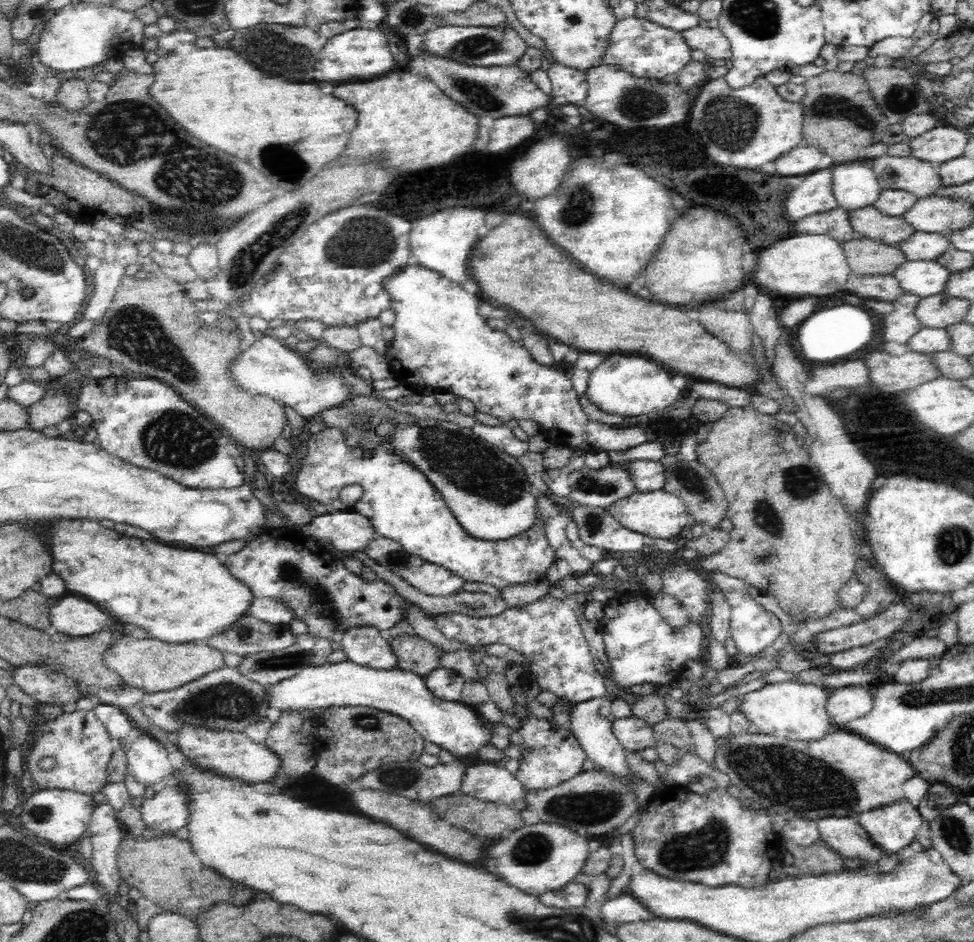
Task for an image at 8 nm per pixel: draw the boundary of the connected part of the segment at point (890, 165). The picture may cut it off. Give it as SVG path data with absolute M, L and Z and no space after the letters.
M886 154L873 162L873 172L883 190L905 190L922 199L936 195L938 190L944 188L938 163Z

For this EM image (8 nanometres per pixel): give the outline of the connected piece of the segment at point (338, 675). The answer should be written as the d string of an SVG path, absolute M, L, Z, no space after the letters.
M352 661L338 663L326 662L322 666L306 666L298 668L298 672L288 678L276 682L274 686L266 687L265 703L272 708L278 708L281 712L292 712L294 710L325 709L330 706L367 706L388 712L406 720L424 741L434 742L442 749L450 752L459 759L469 762L478 760L478 750L484 743L489 742L490 731L493 723L485 720L473 706L468 706L461 701L448 702L435 696L427 688L425 677L420 677L414 672L404 671L402 668L388 668L388 670L377 670L368 668Z

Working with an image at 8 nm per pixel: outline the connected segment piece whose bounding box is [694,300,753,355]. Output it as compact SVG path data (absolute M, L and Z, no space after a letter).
M720 300L706 301L694 309L698 310L701 325L732 349L736 349L736 351L740 351L742 355L745 355L745 350L752 346L753 324L750 322L749 314L746 311L726 310Z

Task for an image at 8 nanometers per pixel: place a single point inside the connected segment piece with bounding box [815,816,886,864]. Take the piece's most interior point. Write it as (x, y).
(845, 836)

